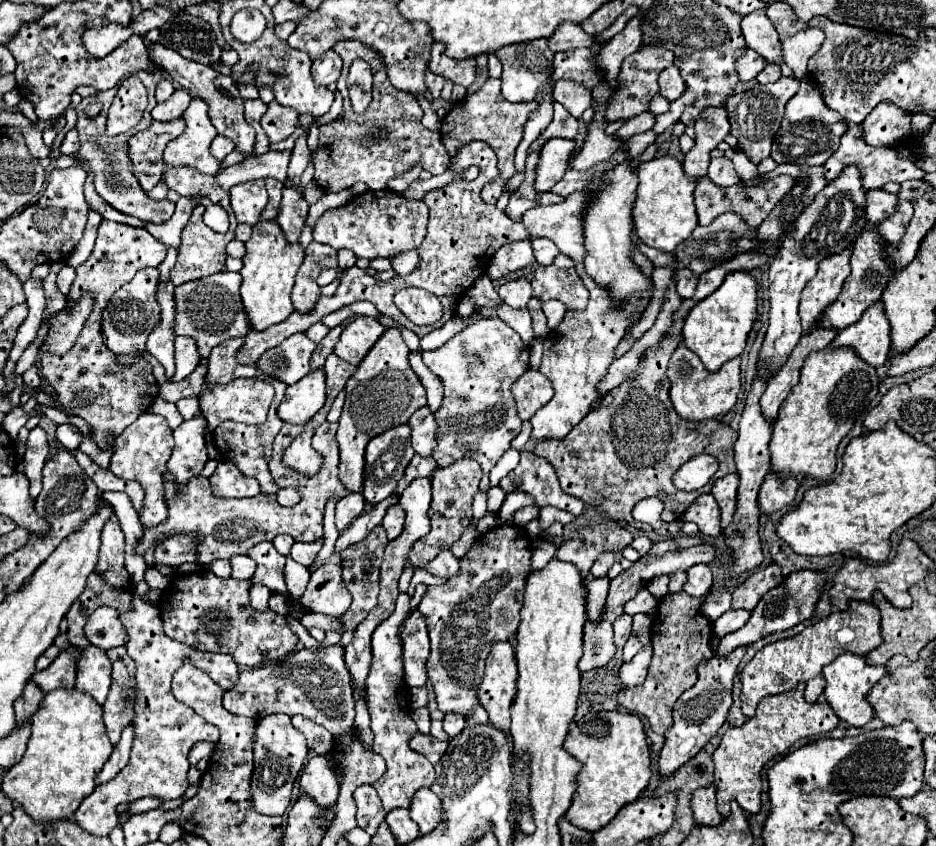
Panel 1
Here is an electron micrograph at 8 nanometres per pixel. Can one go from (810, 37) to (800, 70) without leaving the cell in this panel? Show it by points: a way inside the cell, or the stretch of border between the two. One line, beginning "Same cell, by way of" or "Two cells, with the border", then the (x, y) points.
Same cell, by way of (800, 54)

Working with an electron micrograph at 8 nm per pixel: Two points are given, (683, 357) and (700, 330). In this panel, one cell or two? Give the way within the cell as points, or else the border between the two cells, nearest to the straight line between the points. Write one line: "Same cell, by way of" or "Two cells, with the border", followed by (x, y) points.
Two cells, with the border (682, 341), (688, 349), (691, 349), (700, 357), (710, 373), (715, 373), (724, 363), (739, 357)

